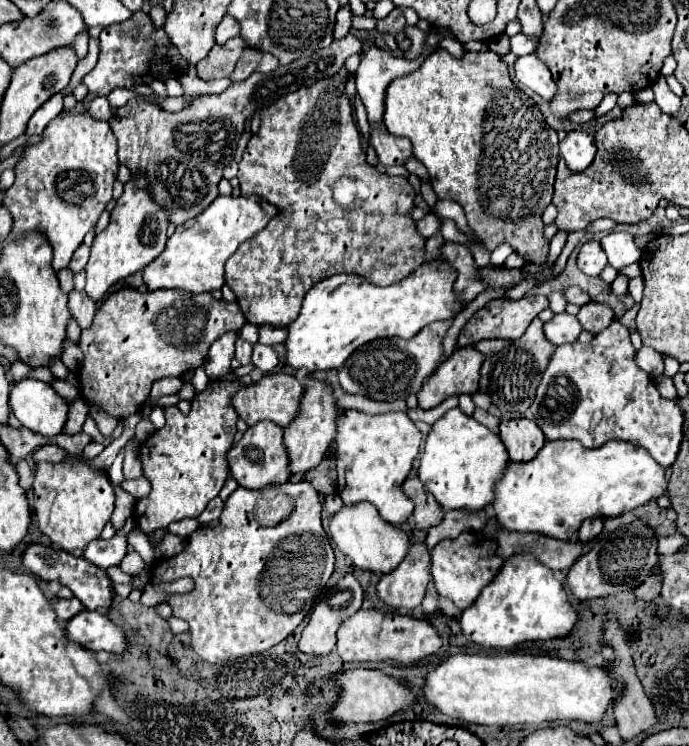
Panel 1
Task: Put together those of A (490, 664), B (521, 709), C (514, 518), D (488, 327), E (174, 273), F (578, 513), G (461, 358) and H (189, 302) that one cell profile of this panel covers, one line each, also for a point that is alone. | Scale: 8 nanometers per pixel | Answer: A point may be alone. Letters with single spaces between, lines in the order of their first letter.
A B
C F
D
E
G
H

